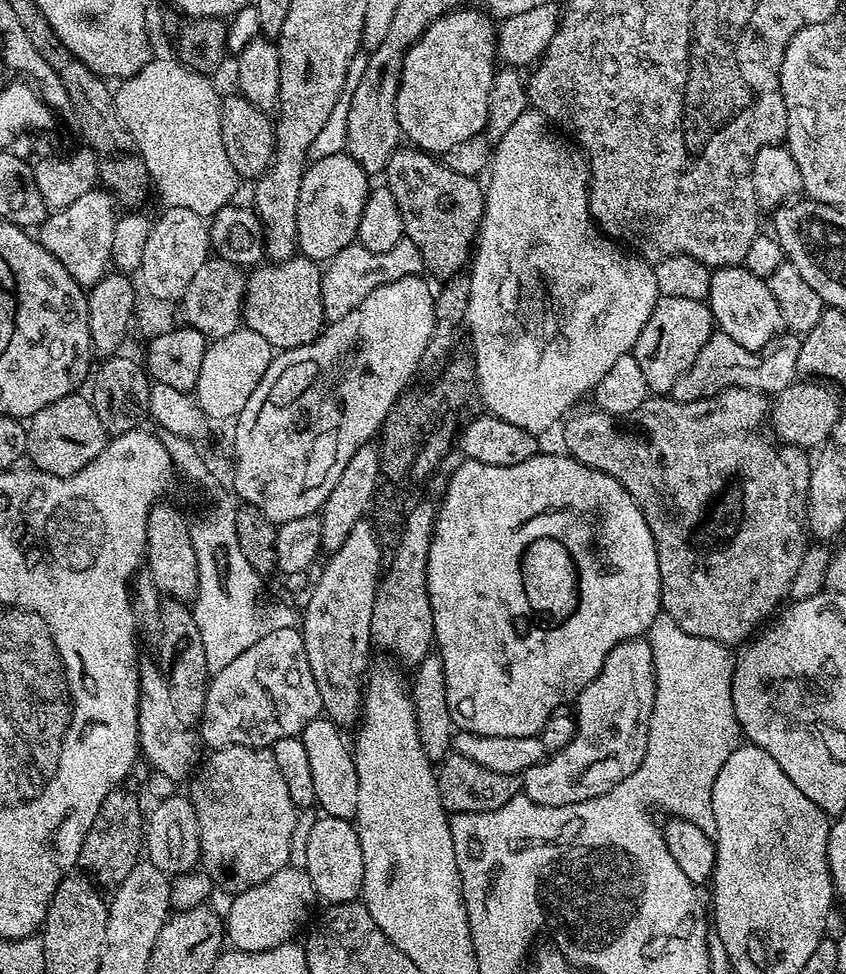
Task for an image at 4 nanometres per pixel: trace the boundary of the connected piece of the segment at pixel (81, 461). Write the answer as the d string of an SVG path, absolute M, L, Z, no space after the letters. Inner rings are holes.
M84 394L58 398L58 402L42 406L38 414L30 417L26 427L26 456L31 467L41 468L46 474L55 476L78 474L78 470L82 470L102 454L110 439L110 434L102 426L98 414L94 414L91 399Z

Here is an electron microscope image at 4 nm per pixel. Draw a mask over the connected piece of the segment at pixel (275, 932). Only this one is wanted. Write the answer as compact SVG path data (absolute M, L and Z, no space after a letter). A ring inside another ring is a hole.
M286 867L258 886L237 893L224 912L225 937L239 952L260 953L287 943L308 918L318 897L305 869Z

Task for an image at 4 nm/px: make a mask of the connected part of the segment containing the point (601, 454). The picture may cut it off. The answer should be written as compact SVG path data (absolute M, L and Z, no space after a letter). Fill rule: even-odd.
M725 388L717 396L709 396L706 400L695 400L685 404L680 404L671 398L649 398L645 400L639 411L640 428L644 432L627 432L626 429L619 428L616 425L619 423L608 413L599 410L591 411L580 412L577 416L569 415L563 421L563 424L565 423L563 451L602 474L610 474L610 478L617 480L635 498L636 504L646 518L646 526L650 526L650 534L654 534L654 542L658 550L660 607L663 615L674 618L674 622L678 622L678 626L682 626L686 634L694 634L698 638L713 640L725 646L740 643L743 645L761 627L759 624L768 615L771 617L785 603L788 586L794 580L794 574L798 574L798 566L802 566L806 547L806 541L804 541L806 509L810 504L808 491L812 473L812 460L809 453L805 449L796 448L793 444L777 442L771 435L764 436L760 427L763 424L765 427L766 417L770 412L770 400L765 393L755 392L749 388Z

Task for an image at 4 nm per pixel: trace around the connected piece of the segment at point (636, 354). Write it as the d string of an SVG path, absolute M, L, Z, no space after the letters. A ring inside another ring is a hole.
M666 298L657 300L646 326L642 326L642 334L638 334L638 342L634 342L631 356L638 362L649 393L671 393L674 382L682 374L694 366L694 358L706 346L712 337L714 321L712 310L703 300L694 298Z

